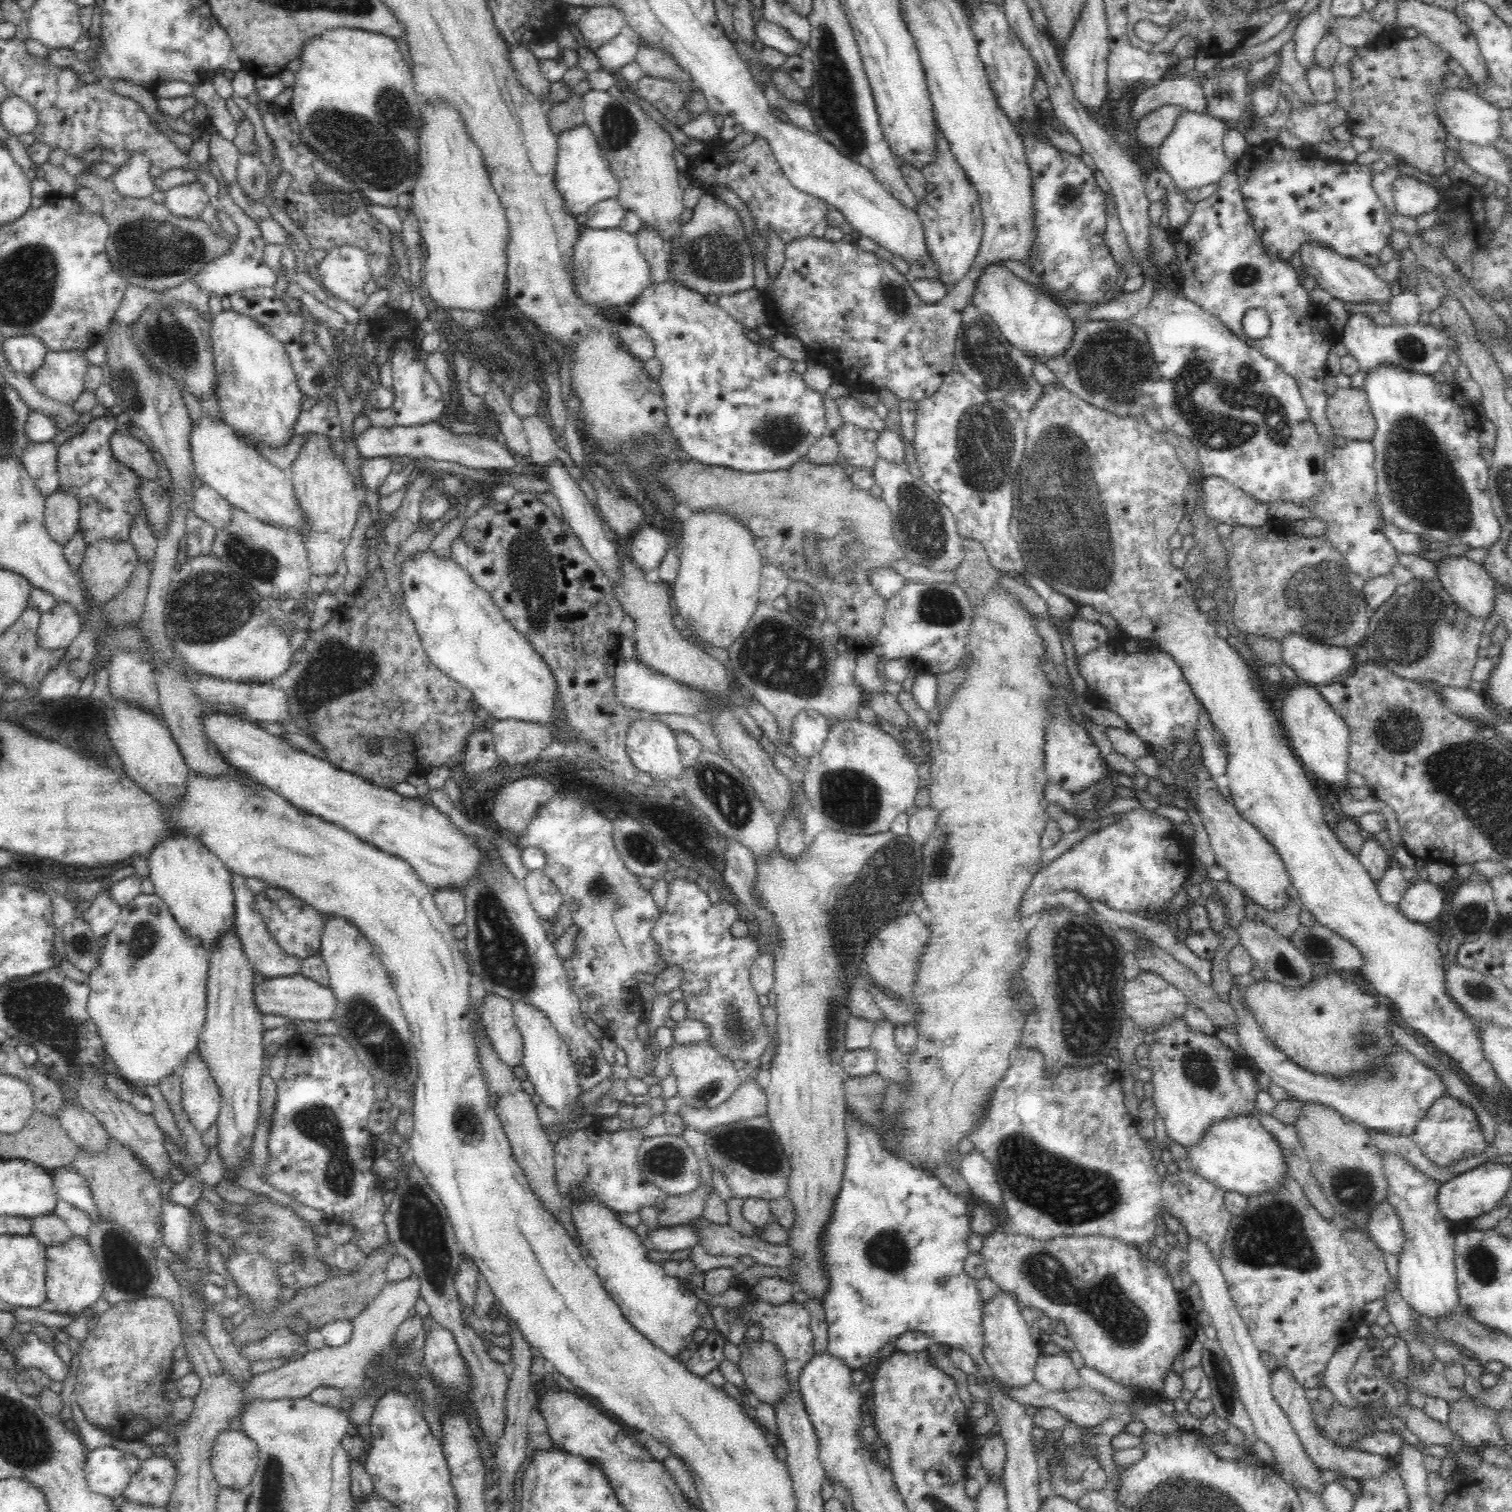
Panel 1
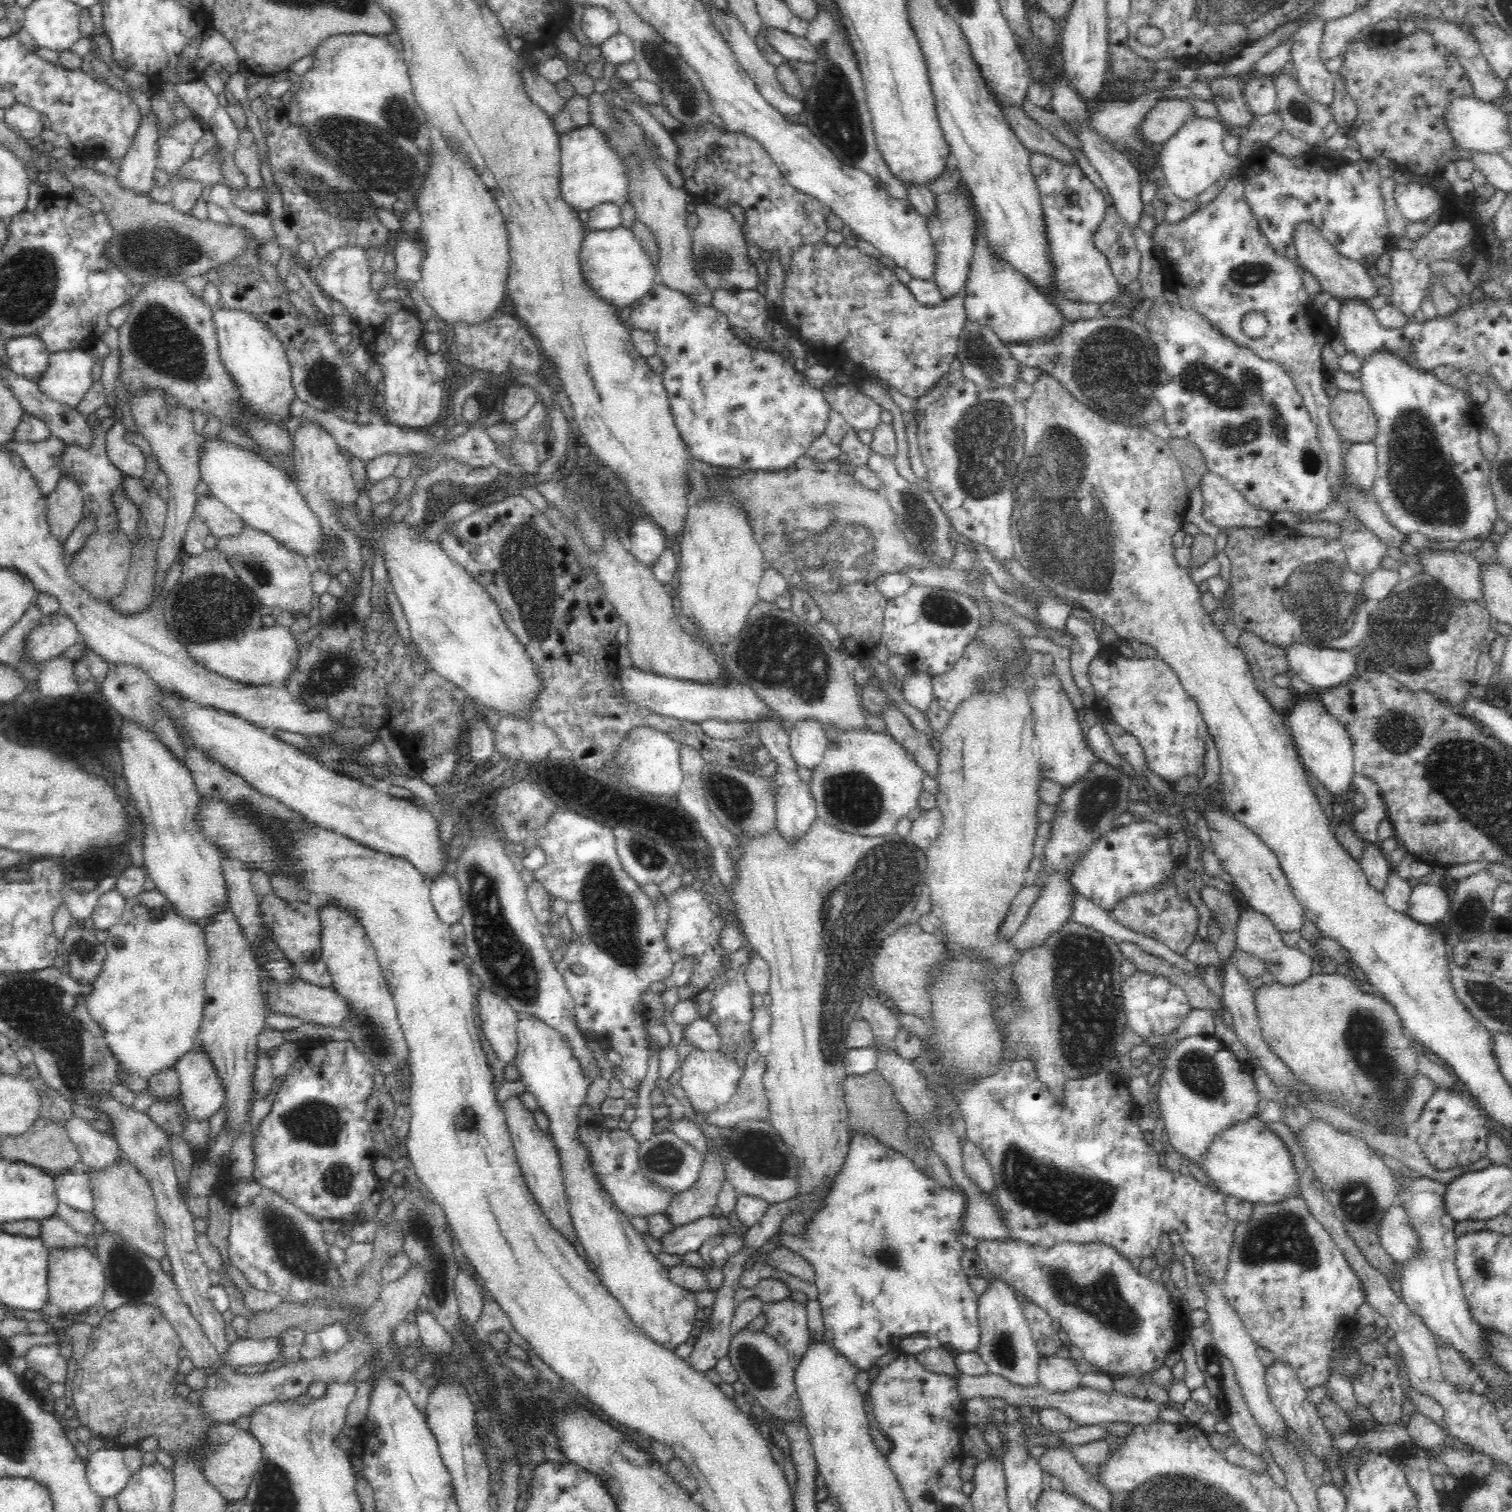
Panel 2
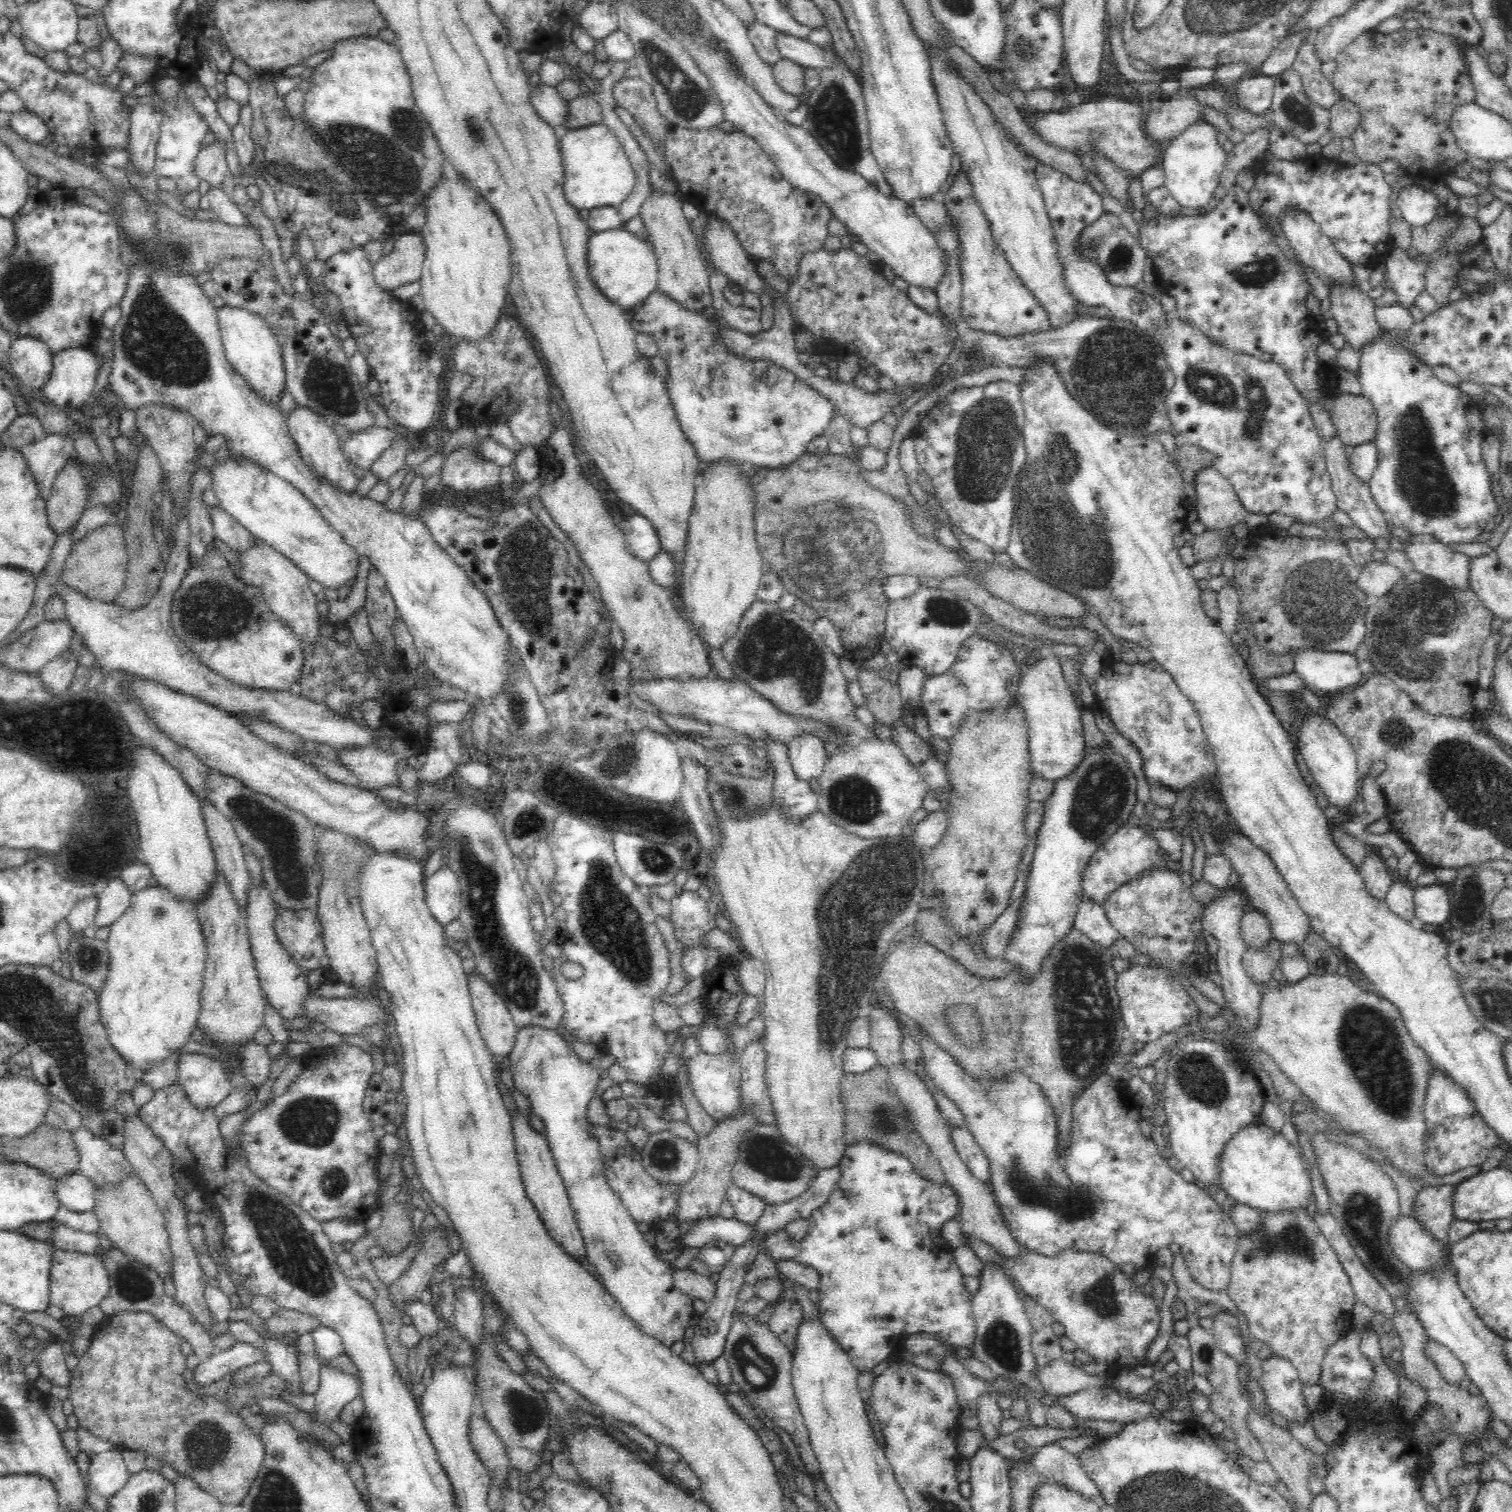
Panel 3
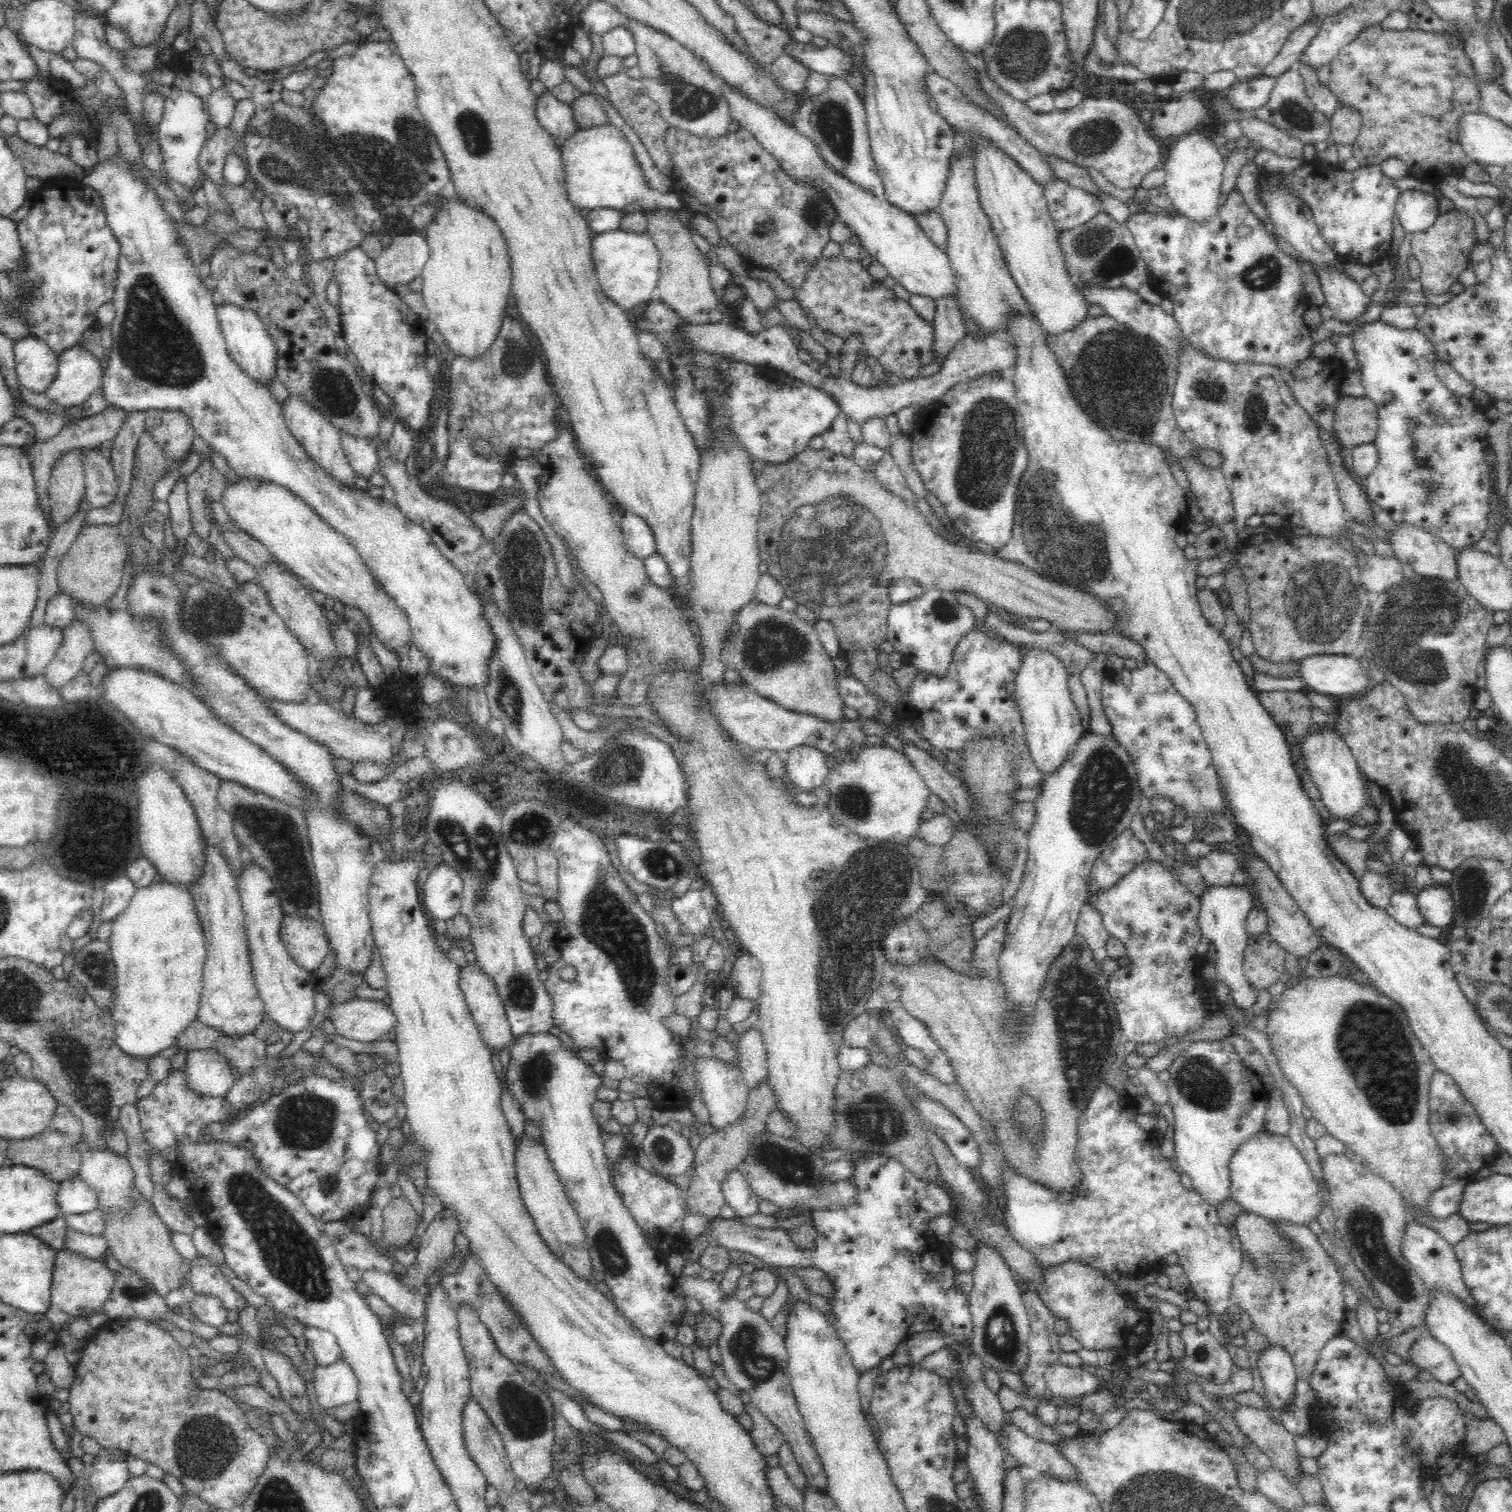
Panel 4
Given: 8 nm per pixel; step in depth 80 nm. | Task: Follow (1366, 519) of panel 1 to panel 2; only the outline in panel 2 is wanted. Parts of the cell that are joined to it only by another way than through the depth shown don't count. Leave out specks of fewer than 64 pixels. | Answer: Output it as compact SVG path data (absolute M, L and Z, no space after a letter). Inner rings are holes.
M1372 441L1352 443L1351 448L1345 451L1344 470L1345 478L1351 486L1360 490L1372 490L1374 479L1377 473L1377 448ZM1347 510L1346 518L1339 526L1342 527L1342 536L1338 540L1354 572L1364 577L1381 566L1380 560L1386 556L1386 545L1369 532L1356 515Z

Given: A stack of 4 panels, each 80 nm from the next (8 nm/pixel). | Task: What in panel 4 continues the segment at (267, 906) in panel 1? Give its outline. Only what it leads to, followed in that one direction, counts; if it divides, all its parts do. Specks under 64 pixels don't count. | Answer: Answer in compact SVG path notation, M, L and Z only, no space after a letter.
M285 915L281 922L280 936L290 956L309 973L315 971L331 952L320 920Z

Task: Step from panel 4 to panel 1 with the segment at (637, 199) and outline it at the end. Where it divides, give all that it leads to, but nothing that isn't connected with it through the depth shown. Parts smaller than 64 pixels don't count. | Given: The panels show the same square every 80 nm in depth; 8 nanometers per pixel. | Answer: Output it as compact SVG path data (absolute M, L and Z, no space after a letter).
M578 125L557 135L558 152L555 168L556 188L562 195L566 208L574 215L588 212L601 200L617 198L620 183L612 174L608 159L602 152L591 128Z

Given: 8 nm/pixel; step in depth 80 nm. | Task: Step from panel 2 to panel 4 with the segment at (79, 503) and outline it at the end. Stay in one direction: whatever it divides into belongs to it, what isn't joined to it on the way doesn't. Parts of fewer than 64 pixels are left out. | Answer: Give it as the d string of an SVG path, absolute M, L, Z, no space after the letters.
M80 449L60 454L50 472L48 494L53 524L58 528L76 514L78 502L85 496L85 470Z

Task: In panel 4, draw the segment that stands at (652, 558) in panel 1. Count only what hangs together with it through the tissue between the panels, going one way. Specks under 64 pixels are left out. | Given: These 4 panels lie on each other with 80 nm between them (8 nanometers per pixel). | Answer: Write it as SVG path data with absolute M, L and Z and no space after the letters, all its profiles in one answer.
M627 510L621 517L619 527L630 554L644 559L655 553L653 533L642 517Z

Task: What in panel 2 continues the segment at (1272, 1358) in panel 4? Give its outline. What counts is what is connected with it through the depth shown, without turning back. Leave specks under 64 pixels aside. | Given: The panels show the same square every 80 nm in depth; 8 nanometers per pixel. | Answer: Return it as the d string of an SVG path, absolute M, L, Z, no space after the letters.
M1276 1361L1270 1366L1264 1366L1264 1383L1272 1404L1278 1413L1285 1420L1288 1426L1303 1438L1305 1444L1309 1446L1311 1452L1318 1458L1328 1458L1336 1463L1341 1452L1332 1450L1332 1437L1326 1433L1326 1427L1322 1424L1316 1407L1306 1399L1306 1388L1296 1376L1295 1370L1288 1364Z

